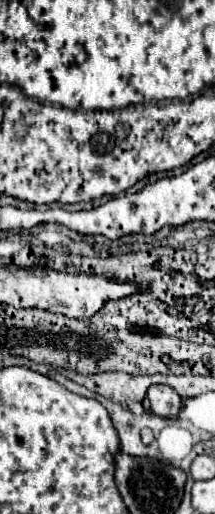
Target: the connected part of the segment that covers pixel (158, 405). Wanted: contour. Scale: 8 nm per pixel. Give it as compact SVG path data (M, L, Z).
M152 385L148 389L146 397L150 401L152 413L156 413L160 417L176 417L182 407L180 395L168 385Z

